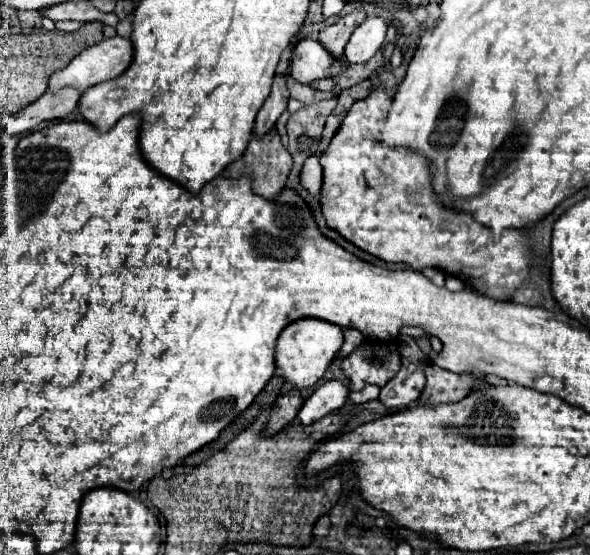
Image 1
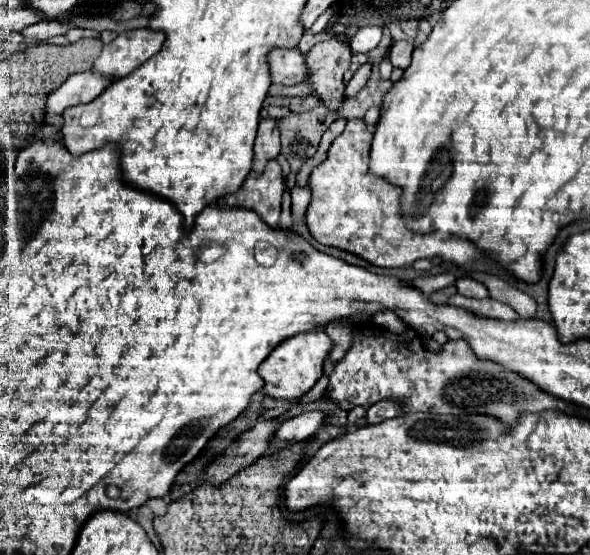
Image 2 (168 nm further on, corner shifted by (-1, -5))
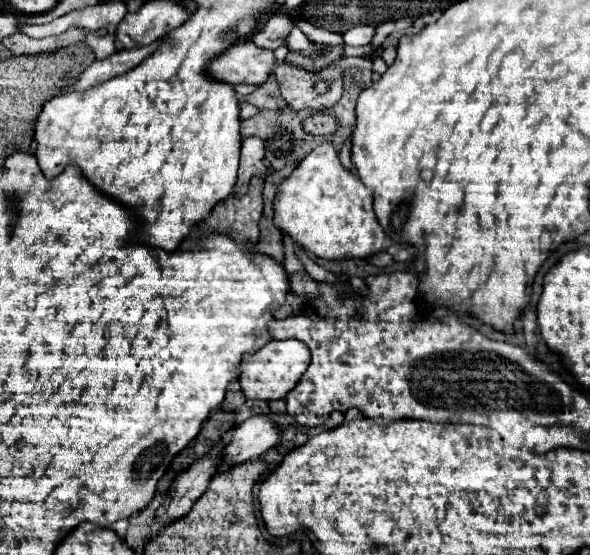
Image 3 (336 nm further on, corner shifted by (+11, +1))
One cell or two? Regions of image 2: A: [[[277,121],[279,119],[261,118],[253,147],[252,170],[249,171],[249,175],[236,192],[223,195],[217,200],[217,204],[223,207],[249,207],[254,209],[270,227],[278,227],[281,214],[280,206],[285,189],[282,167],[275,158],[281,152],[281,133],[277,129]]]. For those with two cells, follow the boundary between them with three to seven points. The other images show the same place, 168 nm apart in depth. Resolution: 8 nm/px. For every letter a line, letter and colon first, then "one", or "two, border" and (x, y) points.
A: two, border (274, 158), (270, 158), (267, 161), (261, 172), (257, 173), (252, 170)

